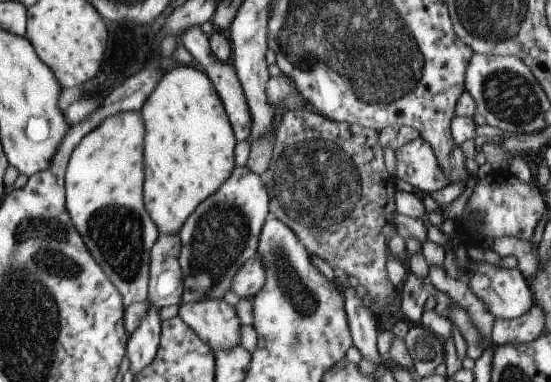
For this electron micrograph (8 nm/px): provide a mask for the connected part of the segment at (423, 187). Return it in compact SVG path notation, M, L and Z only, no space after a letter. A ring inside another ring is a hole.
M421 138L414 139L411 143L396 150L396 176L404 182L412 185L420 194L435 194L450 185L442 167L438 164L432 147Z

